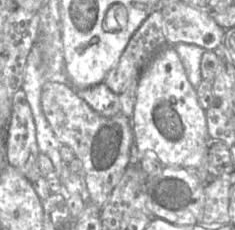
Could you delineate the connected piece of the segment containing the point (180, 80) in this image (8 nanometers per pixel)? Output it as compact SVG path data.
M167 45L141 71L130 118L135 152L155 155L164 167L197 169L207 157L208 127L196 88L189 82L175 45Z

